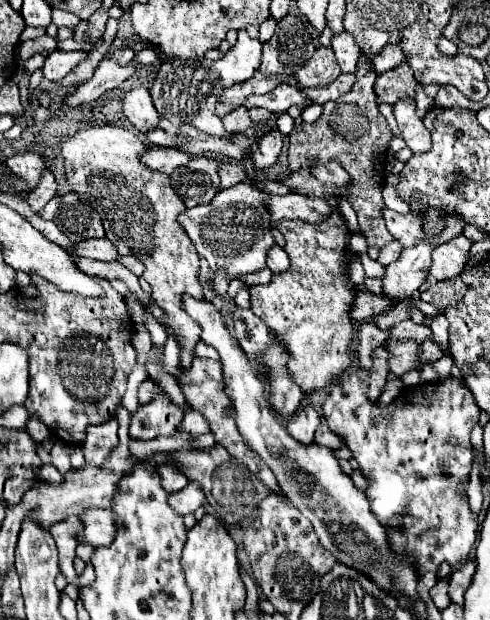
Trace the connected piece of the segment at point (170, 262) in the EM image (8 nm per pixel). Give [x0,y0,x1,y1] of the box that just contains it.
[62,126,202,368]

